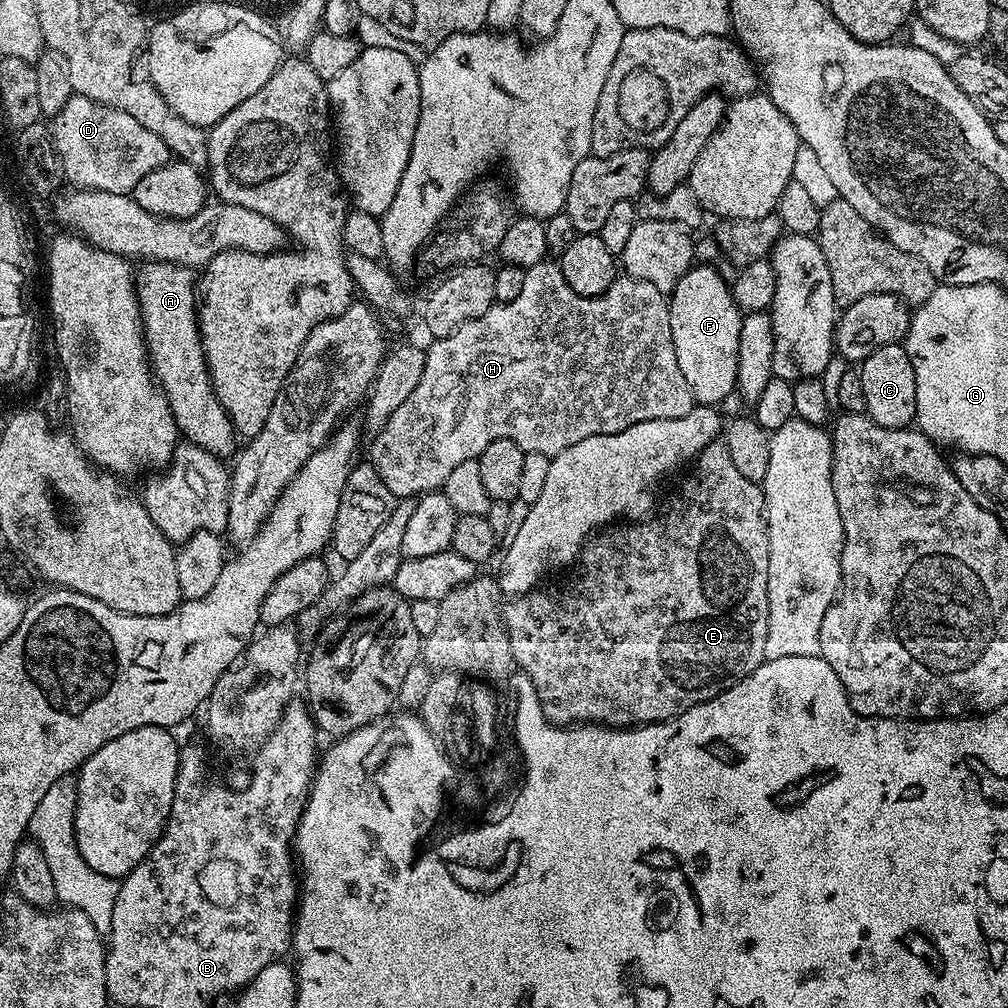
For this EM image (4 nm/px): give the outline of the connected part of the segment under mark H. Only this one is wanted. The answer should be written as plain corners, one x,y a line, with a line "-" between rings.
549,262
538,263
525,271
522,290
519,292
518,298
514,298
514,302
506,302
505,304
495,303
492,309
486,314
482,314
478,318
474,318
470,322
463,324
461,328
454,330
449,336
433,339
431,341
432,345
427,345
426,355
424,357
424,369
422,370
422,378
418,382
418,386
414,386
410,398
406,398
406,402
402,402
402,406
398,406
398,410
394,410
394,414
390,414
390,418
386,422
384,429
375,433
373,439
376,441
372,444
370,463
382,478
382,482
386,484
386,490
390,490
390,494
394,494
397,498
419,498
426,492
435,492
443,489
446,478
450,478
451,472
454,471
456,467
462,466
462,462
479,460
482,453
486,450
486,446
490,446
490,442
494,442
495,440
513,440
525,453
537,452
538,454
546,454
551,458
562,454
562,450
566,450
570,446
575,446
577,442
582,442
582,438
594,438
598,434
618,434
622,430
626,430
626,426
634,426
638,422
650,422
658,418
682,418
686,414
690,414
690,410
694,406
694,401
690,394
690,386
686,386
686,378
682,378
682,370
678,370
678,354
674,354
674,338
670,334
669,297
665,295
665,293
660,292
658,286
650,286
650,282
635,280
633,276
627,274
621,275
616,279
601,296
579,296
578,294
574,294
574,290
570,290
566,278
562,278
559,263
548,263

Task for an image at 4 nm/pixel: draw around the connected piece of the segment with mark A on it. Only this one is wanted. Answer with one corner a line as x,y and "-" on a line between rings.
155,262
145,263
144,266
135,277
140,322
144,325
144,344
148,348
152,374
176,419
177,433
187,443
196,444
211,456
231,457
238,448
238,433
220,405
212,379
208,376
208,363
200,341
198,284
193,269

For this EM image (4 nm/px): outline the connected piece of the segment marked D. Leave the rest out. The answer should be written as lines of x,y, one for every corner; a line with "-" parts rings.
74,94
54,120
54,139
64,167
64,178
77,189
130,194
146,174
169,163
168,147
158,134
150,134
150,130
130,118
130,114
102,106
85,96

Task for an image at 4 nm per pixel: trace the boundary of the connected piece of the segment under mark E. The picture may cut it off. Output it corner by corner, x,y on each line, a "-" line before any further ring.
720,438
711,440
695,457
692,466
692,473
681,482
676,497
669,502
668,509
660,517
657,515
647,522
624,522
619,526
609,526
595,533
585,543
574,568
576,577
568,592
551,596
548,592
533,590
525,596
509,599
503,605
504,629
510,638
512,663
530,678
542,710
552,724
599,724
614,729
661,724
663,720
674,720
686,710
712,700
719,692
732,688
764,663
768,633
768,521
764,510
764,489
760,484
750,482
750,478
742,478

